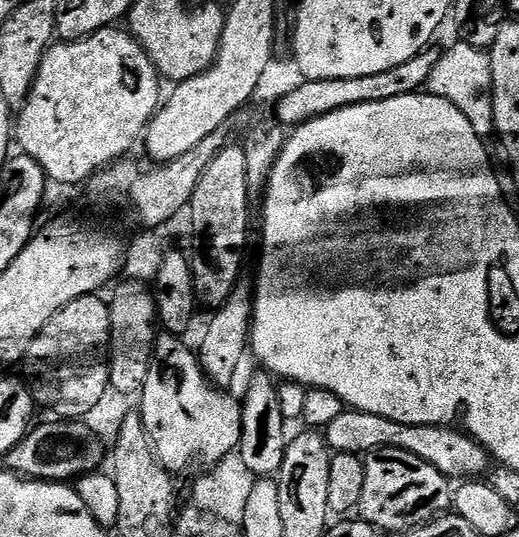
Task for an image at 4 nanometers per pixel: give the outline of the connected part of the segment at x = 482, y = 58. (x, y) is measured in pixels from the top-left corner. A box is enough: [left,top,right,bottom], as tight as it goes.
[425,41,495,140]

